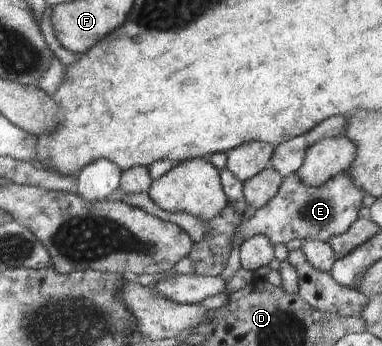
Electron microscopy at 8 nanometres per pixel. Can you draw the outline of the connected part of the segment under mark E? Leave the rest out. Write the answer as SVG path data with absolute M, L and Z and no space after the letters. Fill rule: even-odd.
M349 170L341 171L318 187L306 185L297 173L287 175L282 180L277 194L267 204L259 207L251 219L242 220L232 244L237 236L243 242L257 235L266 236L274 245L287 244L293 238L328 241L334 236L345 234L359 219L359 210L366 195L364 190L354 183Z

